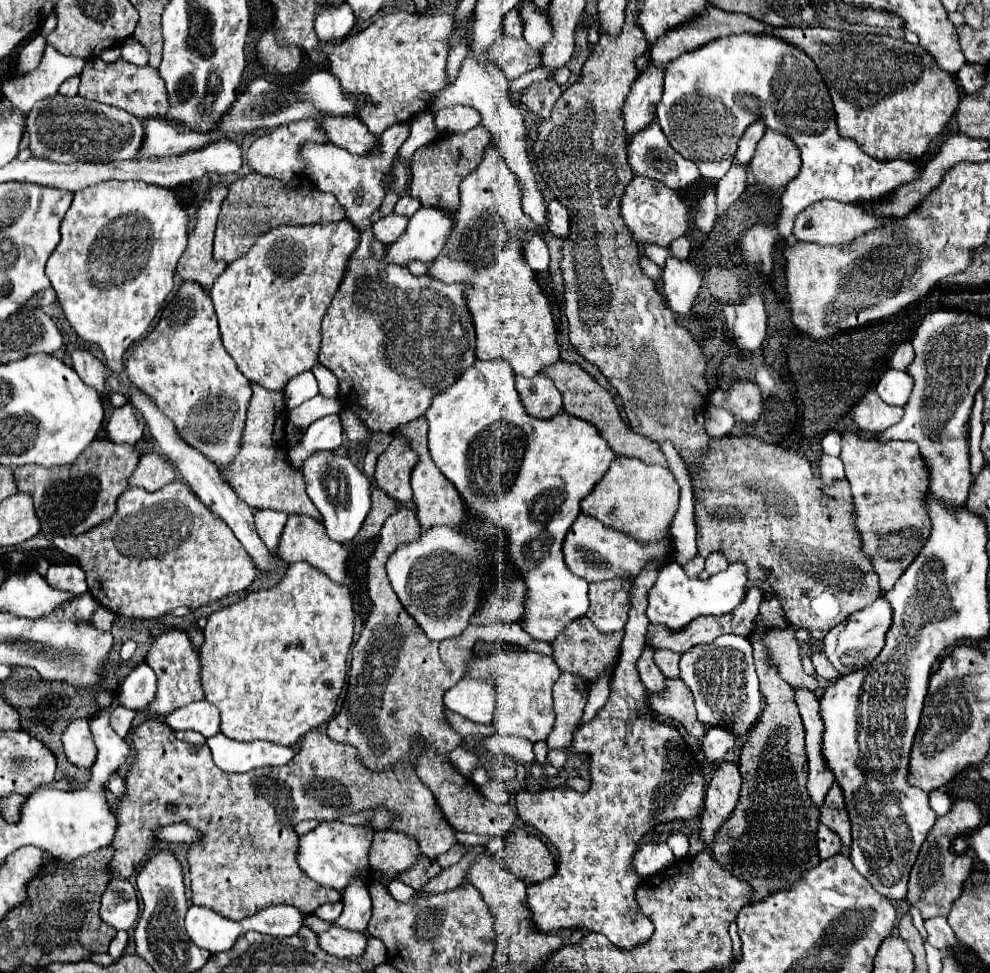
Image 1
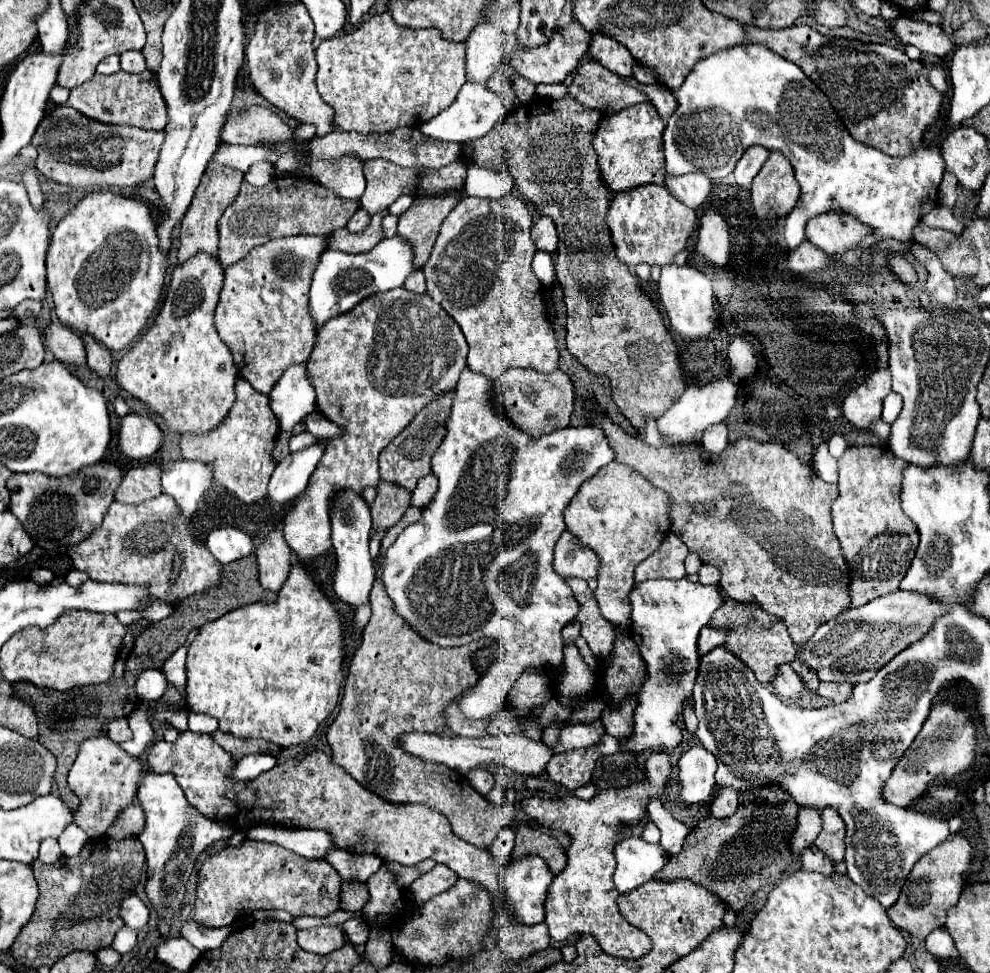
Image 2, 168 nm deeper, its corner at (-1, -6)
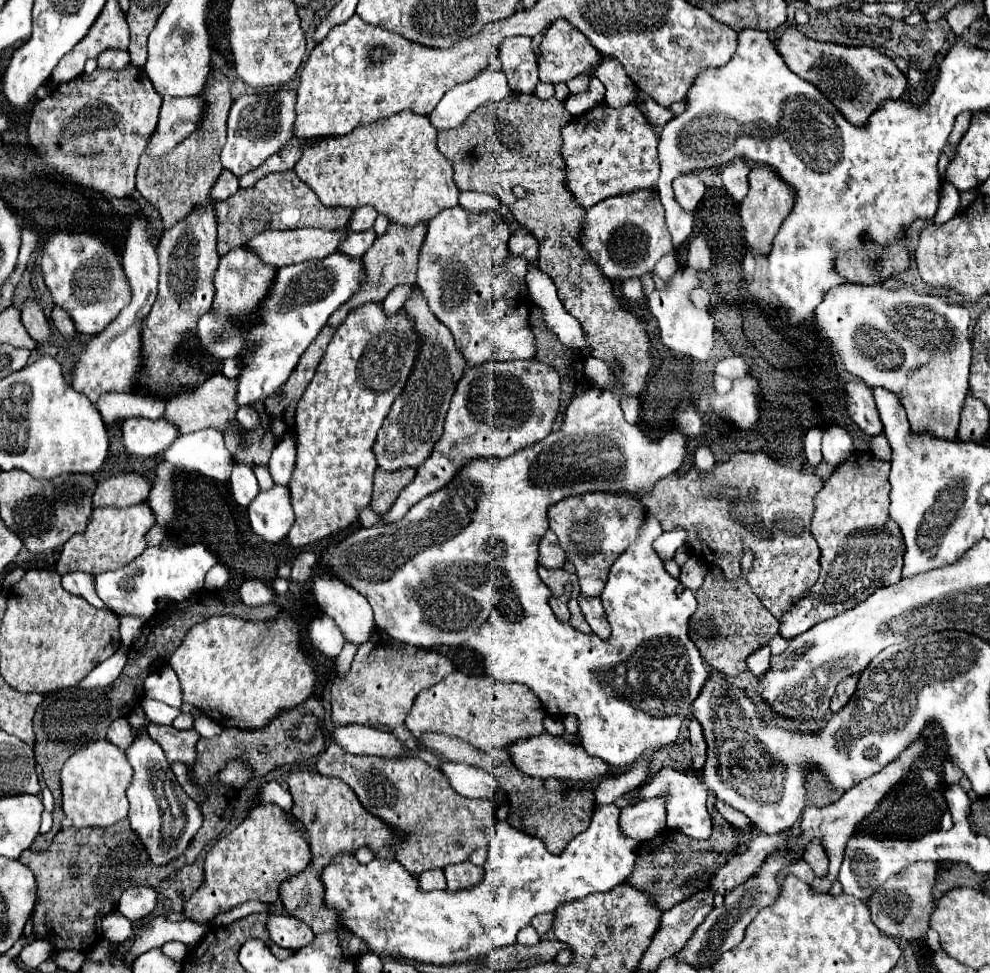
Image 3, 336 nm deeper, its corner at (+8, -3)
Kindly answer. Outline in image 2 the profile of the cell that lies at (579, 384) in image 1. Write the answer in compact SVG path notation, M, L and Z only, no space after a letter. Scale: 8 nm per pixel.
M591 396L583 398L585 402L585 418L591 422L591 426L599 426L611 448L615 450L615 460L635 468L639 474L643 474L647 480L651 480L655 486L663 488L671 500L673 500L673 508L671 508L671 532L681 536L681 540L685 542L685 546L689 548L689 552L695 552L703 564L711 564L717 566L721 570L721 588L725 590L727 596L731 596L737 602L749 602L749 604L757 604L759 608L763 608L765 612L783 618L783 622L789 628L789 634L793 638L795 644L803 646L811 634L815 634L815 630L819 628L819 624L825 624L827 620L839 616L843 610L847 610L851 606L851 598L849 598L849 586L851 586L851 568L847 568L847 562L843 560L841 548L839 548L839 540L835 540L835 532L833 532L833 520L831 520L831 504L835 502L835 496L839 496L839 486L837 484L827 484L823 480L819 480L819 476L815 476L813 468L805 466L799 462L799 458L795 454L791 454L787 448L783 448L777 442L757 442L753 438L739 438L735 440L735 444L729 444L719 456L707 452L705 448L701 448L701 444L697 444L695 448L691 446L663 446L663 448L653 448L649 446L645 440L637 440L635 436L627 434L619 424L615 424L611 418L607 418L605 412L601 412L595 404L595 400Z

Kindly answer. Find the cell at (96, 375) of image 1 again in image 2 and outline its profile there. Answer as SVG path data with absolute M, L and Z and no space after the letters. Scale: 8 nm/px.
M49 324L49 328L45 328L45 344L53 352L53 356L63 364L85 366L87 362L87 352L81 336L69 330L67 326Z

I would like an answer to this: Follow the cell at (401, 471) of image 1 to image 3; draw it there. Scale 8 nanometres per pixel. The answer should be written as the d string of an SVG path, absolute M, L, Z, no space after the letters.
M418 287L412 289L412 295L404 303L402 311L406 311L414 329L420 335L420 349L418 349L418 361L414 361L414 369L402 393L396 397L394 405L390 407L390 413L382 423L376 445L374 445L378 467L386 471L420 467L424 459L432 453L434 443L442 435L444 417L446 417L450 399L454 395L454 389L466 369L466 361L460 349L454 345L452 333L428 309L428 303L422 297L422 291Z

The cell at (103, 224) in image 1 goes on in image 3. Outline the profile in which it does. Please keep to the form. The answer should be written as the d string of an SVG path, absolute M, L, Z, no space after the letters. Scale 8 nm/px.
M86 231L54 233L44 247L42 275L52 303L62 305L68 311L76 331L82 335L100 333L118 315L118 309L130 303L130 287L122 271L122 255L112 243Z

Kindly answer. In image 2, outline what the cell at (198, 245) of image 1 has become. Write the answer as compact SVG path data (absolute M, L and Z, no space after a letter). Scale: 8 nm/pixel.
M209 162L207 170L201 178L201 184L193 196L193 202L187 210L187 214L181 220L181 246L179 246L179 264L187 262L191 256L199 252L207 252L209 256L217 254L217 220L221 218L221 212L235 202L235 196L239 194L239 186L243 182L243 172L233 170L223 164Z

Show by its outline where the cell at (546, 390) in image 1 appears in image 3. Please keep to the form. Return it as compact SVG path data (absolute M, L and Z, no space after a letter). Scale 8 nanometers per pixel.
M528 359L510 363L490 361L478 367L468 367L452 397L442 437L434 445L432 455L418 467L416 479L402 489L382 523L400 521L412 505L446 487L446 483L450 483L470 461L480 457L504 459L542 441L552 431L558 407L560 377L556 369L546 363Z

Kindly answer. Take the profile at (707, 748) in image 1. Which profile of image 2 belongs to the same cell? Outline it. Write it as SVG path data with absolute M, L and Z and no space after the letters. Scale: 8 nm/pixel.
M695 744L681 756L677 766L681 782L681 794L677 796L677 800L683 804L707 802L707 796L711 796L711 788L715 788L715 756L701 744Z

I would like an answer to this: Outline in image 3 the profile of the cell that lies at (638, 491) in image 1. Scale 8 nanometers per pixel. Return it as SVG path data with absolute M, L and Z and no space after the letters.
M584 493L576 497L566 497L548 509L550 529L556 533L558 545L562 545L566 559L576 569L582 595L602 595L612 563L628 549L630 543L634 543L644 515L644 505L626 493Z

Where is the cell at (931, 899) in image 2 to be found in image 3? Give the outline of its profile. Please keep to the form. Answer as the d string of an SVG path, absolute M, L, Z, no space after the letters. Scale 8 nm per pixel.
M912 863L898 875L890 877L868 901L868 909L872 915L872 923L890 937L916 941L922 939L928 931L928 919L934 911L934 899L932 899L932 887L936 877L936 863Z

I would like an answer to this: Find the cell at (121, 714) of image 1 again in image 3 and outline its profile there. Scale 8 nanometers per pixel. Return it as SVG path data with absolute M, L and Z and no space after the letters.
M116 719L110 729L108 729L108 737L106 737L110 743L114 743L116 747L120 749L126 749L126 745L130 745L130 739L132 739L132 731L130 731L130 725L126 719Z

